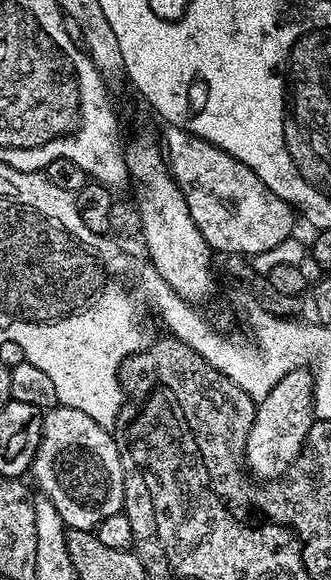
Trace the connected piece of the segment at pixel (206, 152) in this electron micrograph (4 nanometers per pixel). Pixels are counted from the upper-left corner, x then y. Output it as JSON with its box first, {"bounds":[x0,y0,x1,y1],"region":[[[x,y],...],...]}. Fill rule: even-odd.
{"bounds":[163,126,294,258],"region":[[[169,126],[164,130],[166,132],[165,140],[163,136],[163,144],[167,149],[169,173],[177,181],[177,189],[185,196],[187,210],[191,210],[191,218],[195,226],[199,226],[203,238],[214,253],[254,258],[253,256],[259,255],[260,252],[275,251],[292,234],[294,209],[290,208],[286,200],[275,195],[258,178],[255,170],[243,166],[239,158],[219,150],[211,142],[200,140],[197,136],[190,136],[181,128]]]}

